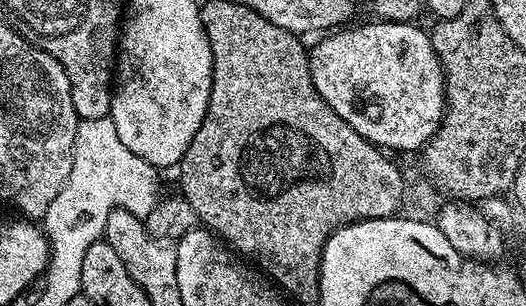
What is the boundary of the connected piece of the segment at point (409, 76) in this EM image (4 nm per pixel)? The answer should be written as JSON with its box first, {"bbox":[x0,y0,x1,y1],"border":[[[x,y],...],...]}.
{"bbox":[308,20,445,151],"border":[[[371,20],[369,22],[367,26],[357,26],[358,24],[353,24],[348,28],[338,29],[328,36],[322,37],[325,39],[323,39],[314,50],[310,49],[308,51],[309,67],[311,68],[313,83],[319,92],[319,96],[323,96],[323,100],[326,104],[330,106],[347,125],[351,128],[355,128],[355,132],[359,132],[359,136],[363,136],[368,142],[374,143],[378,147],[384,148],[386,151],[420,151],[439,128],[441,115],[445,113],[445,72],[441,69],[441,62],[437,58],[437,53],[433,51],[432,37],[430,37],[426,31],[424,34],[424,32],[417,27],[417,24],[413,22],[383,22],[380,20]]]}

